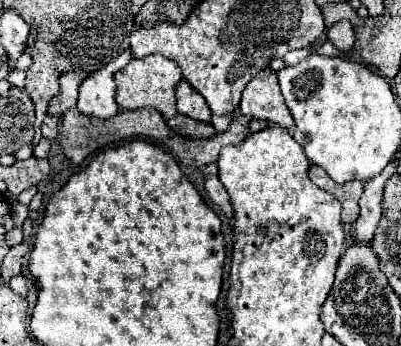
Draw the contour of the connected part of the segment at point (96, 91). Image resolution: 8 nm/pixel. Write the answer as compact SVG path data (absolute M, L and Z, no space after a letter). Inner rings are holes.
M127 49L123 55L119 55L115 61L107 63L103 69L95 71L91 77L87 77L79 87L79 101L77 109L79 113L95 119L109 119L113 117L119 107L115 103L115 83L113 75L121 67L125 67L131 61L131 51Z

